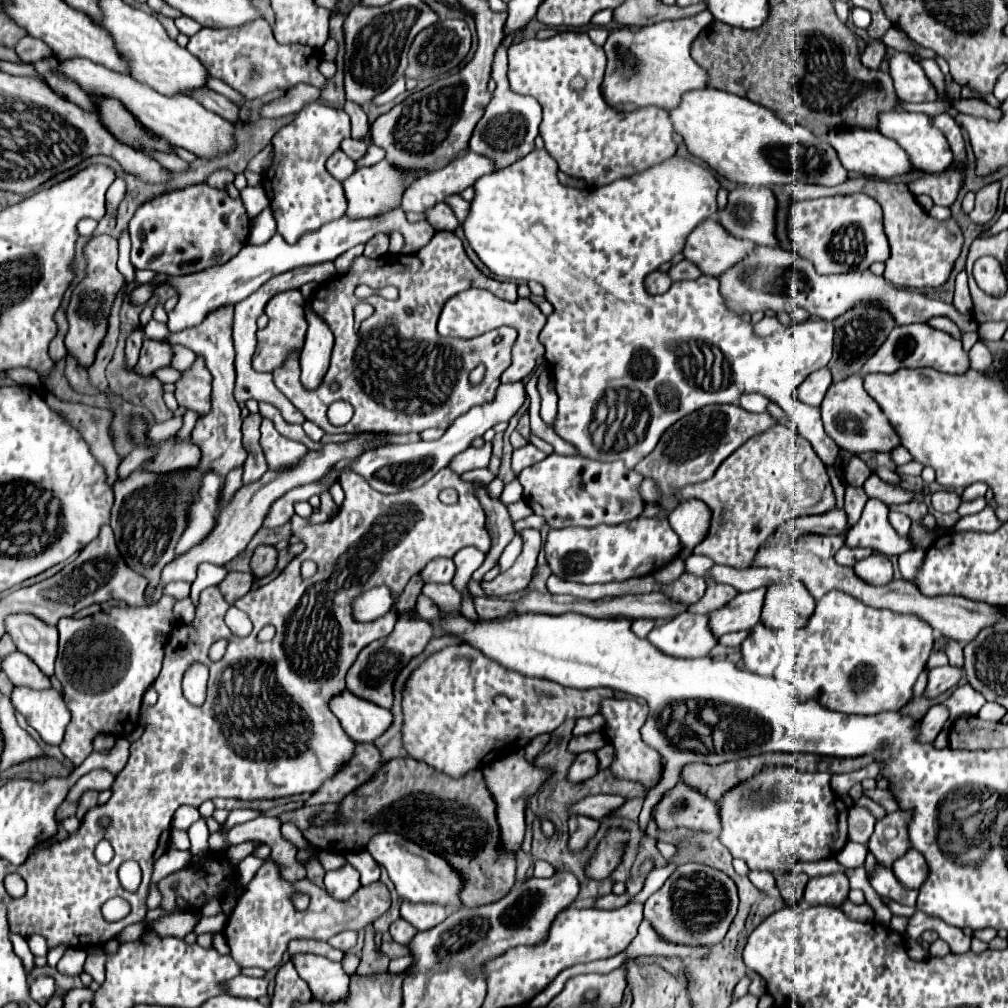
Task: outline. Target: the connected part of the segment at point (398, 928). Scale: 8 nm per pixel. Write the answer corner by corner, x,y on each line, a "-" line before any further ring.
398,918
396,922
390,924
390,934
392,934
394,942
398,942
398,944
408,944
408,942
412,940
412,936
416,934
416,928
414,928
412,924
408,924
406,920

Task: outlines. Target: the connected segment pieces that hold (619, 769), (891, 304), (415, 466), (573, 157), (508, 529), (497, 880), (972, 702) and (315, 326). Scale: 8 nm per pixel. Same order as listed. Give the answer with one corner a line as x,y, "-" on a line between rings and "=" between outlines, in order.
606,698
600,702
598,714
604,718
604,728
600,730
608,742
616,748
616,758
612,764
612,774
616,778
632,780
644,786
646,794
658,786
664,774
664,760
660,758
658,750
652,750
646,742
642,742
640,728
648,718
648,706
640,704
634,698
=
756,246
756,250
746,260
732,266
718,280
720,280
720,292
726,298
726,304
738,314
752,314
758,310
792,312
794,306
800,306
800,308
806,308
812,316
832,322
840,314
846,314
848,310
852,310
852,306
870,304
870,306
880,306
888,310
888,314
896,318
896,324
928,322
932,316
948,316
958,324
962,332
978,330
978,324
972,320
972,316
962,316
952,304
946,304
936,298
928,298
920,292
908,292
902,288
898,290
892,284
888,284
882,276
874,276
870,270
822,276
822,274
816,274
812,262
784,248
=
514,382
514,384
500,384
494,402
478,408
474,406
472,410
468,410
464,416
460,416
446,432
442,438
432,440
432,442
412,442
412,444
386,444
380,446
376,450
368,450
364,452
356,464
352,464
350,468
356,470
360,476
364,476
376,490
384,492
384,494
394,494
400,490
410,490
410,488
418,488
424,482
428,482
436,472
440,472
442,468
446,468
454,456
458,456
460,452
464,452
466,448
470,448
472,440
478,436
484,436
486,430
490,430
494,424
510,420
516,410
522,406
522,402
526,400
526,392
524,392
524,382
=
566,30
546,40
522,40
512,44
507,55
510,88
540,102
544,110
540,136
548,154
568,176
582,178
590,186
606,186
676,154
676,130
666,110
650,106
620,114
604,102
600,84
606,56
600,46
590,42
586,32
=
486,486
478,490
480,492
480,502
484,504
484,512
486,512
486,526
492,538
492,550
488,550
484,564
472,574
472,578
476,582
482,580
482,576
498,562
502,550
508,546
508,542
514,538
514,526
512,520
508,518
508,510
500,500
490,500
486,494
=
396,758
386,762
386,770
382,766
380,774
372,782
348,794
338,804
338,814
322,814
320,806
302,806
298,810
282,814
280,820
294,822
312,846
316,846
318,850
332,850
332,852
362,852
366,850
366,844
372,840
372,836
376,836
376,832
396,832
452,862
452,866
456,866
464,876
464,890
460,894
462,904
466,908
476,908
504,898
514,886
514,856
502,854
500,850
496,850
498,824
496,824
494,810
496,810
496,804
484,786
480,770
470,770
460,778
452,778
436,772
432,766
418,762
414,758
=
966,682
966,684
958,686
942,704
944,704
944,708
948,708
950,720
954,722
954,718
962,718
968,714
974,716
982,708
984,702
986,702
984,696
976,690
972,690
972,686
968,686
968,682
=
306,306
306,320
308,320
308,332
300,356
302,384
306,388
316,388
328,370
330,352
334,346
334,334
330,332
324,318
320,318
320,314
316,314
316,310
312,310
310,306

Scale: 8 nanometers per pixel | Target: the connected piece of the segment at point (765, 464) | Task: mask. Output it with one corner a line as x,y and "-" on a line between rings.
776,424
742,444
720,464
710,480
682,488
682,498
698,498
712,510
710,532
694,548
694,554
708,556
716,564
736,570
754,568
758,548
784,522
798,516
822,514
836,506
824,462
820,462
806,438
784,424

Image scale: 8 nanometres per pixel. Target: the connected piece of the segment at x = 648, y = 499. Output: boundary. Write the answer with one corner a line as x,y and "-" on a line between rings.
646,480
646,482
640,484
640,496
644,498
646,504
652,504
652,502
656,502
656,500
660,498
656,492
658,492
658,490
656,490
656,486
654,486
652,480

